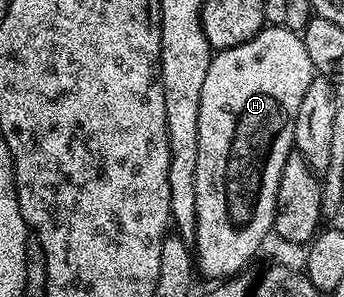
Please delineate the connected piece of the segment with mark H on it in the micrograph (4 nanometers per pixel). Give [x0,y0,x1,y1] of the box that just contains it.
[194,27,314,279]

